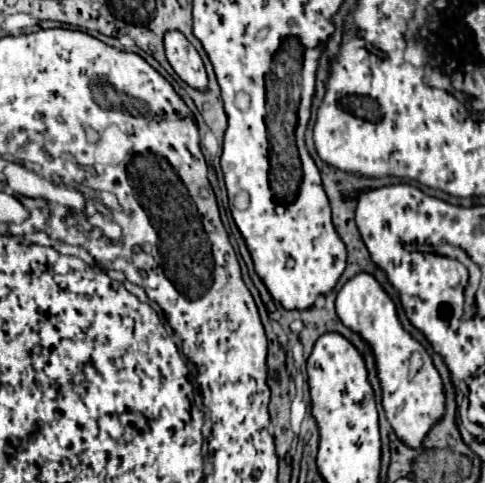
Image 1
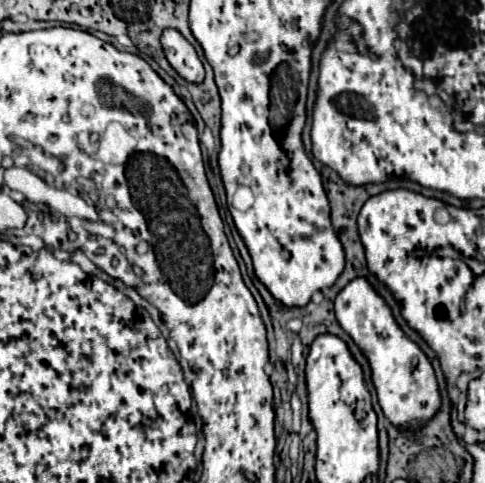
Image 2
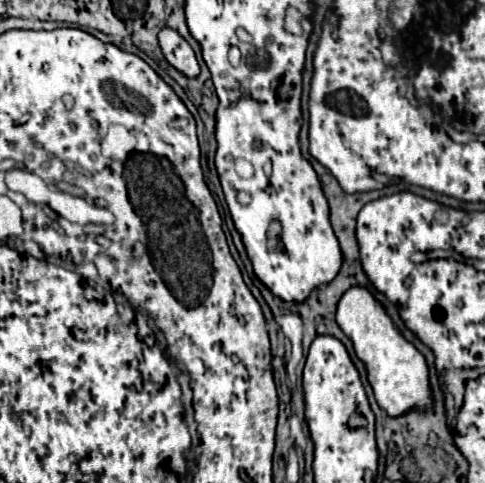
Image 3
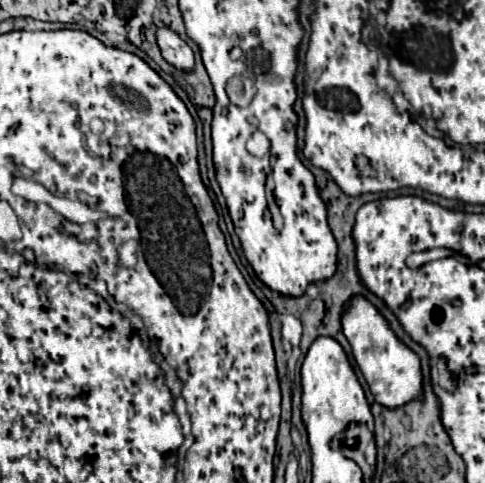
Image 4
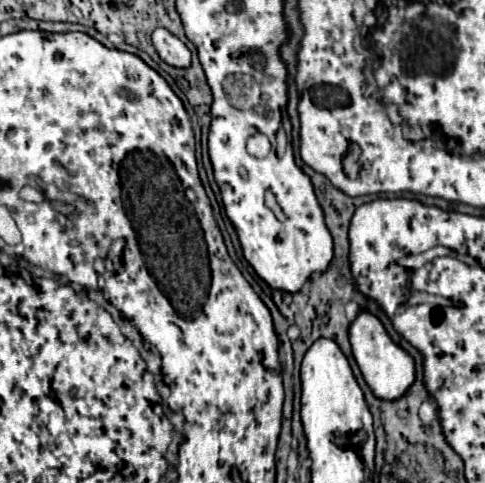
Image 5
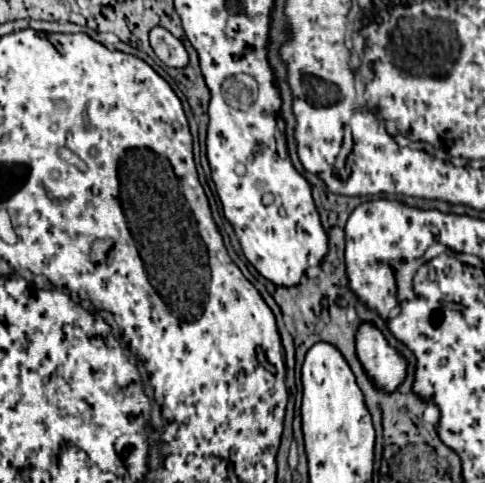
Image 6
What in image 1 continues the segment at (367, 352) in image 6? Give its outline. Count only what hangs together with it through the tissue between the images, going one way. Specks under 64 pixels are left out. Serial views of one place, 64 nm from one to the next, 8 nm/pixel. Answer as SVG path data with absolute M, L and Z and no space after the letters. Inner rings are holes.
M366 272L356 274L342 286L342 290L336 296L336 314L346 328L360 334L362 340L370 346L378 368L382 406L386 418L392 424L398 438L404 444L416 448L416 444L420 444L420 440L424 440L424 436L428 434L428 428L432 428L432 424L436 424L436 420L440 420L440 416L444 414L444 388L430 356L426 354L422 344L416 342L402 328L394 302L382 290L376 278ZM414 352L422 356L422 368L410 374L410 356Z

